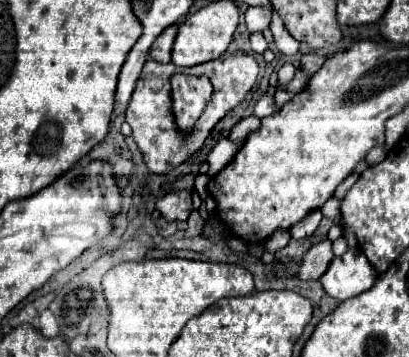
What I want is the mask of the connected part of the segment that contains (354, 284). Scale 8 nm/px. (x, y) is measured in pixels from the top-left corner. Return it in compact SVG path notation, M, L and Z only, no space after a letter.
M355 247L347 249L345 255L335 257L327 273L321 277L323 289L337 301L345 301L349 297L369 291L375 285L375 281L377 271L369 267L365 255L361 255L361 251Z

